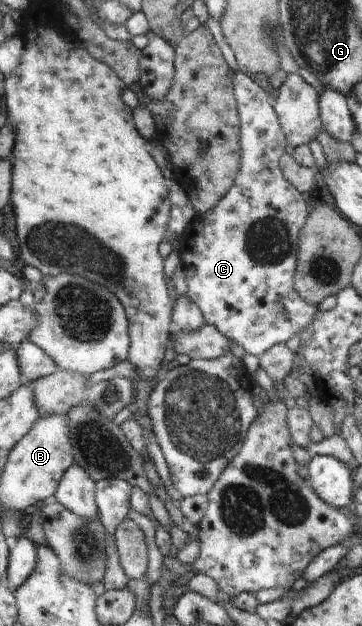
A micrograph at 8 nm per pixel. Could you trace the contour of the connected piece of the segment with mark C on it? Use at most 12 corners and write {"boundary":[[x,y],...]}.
{"boundary":[[232,74],[240,160],[182,230],[186,298],[246,354],[312,322],[304,195],[273,103]]}

